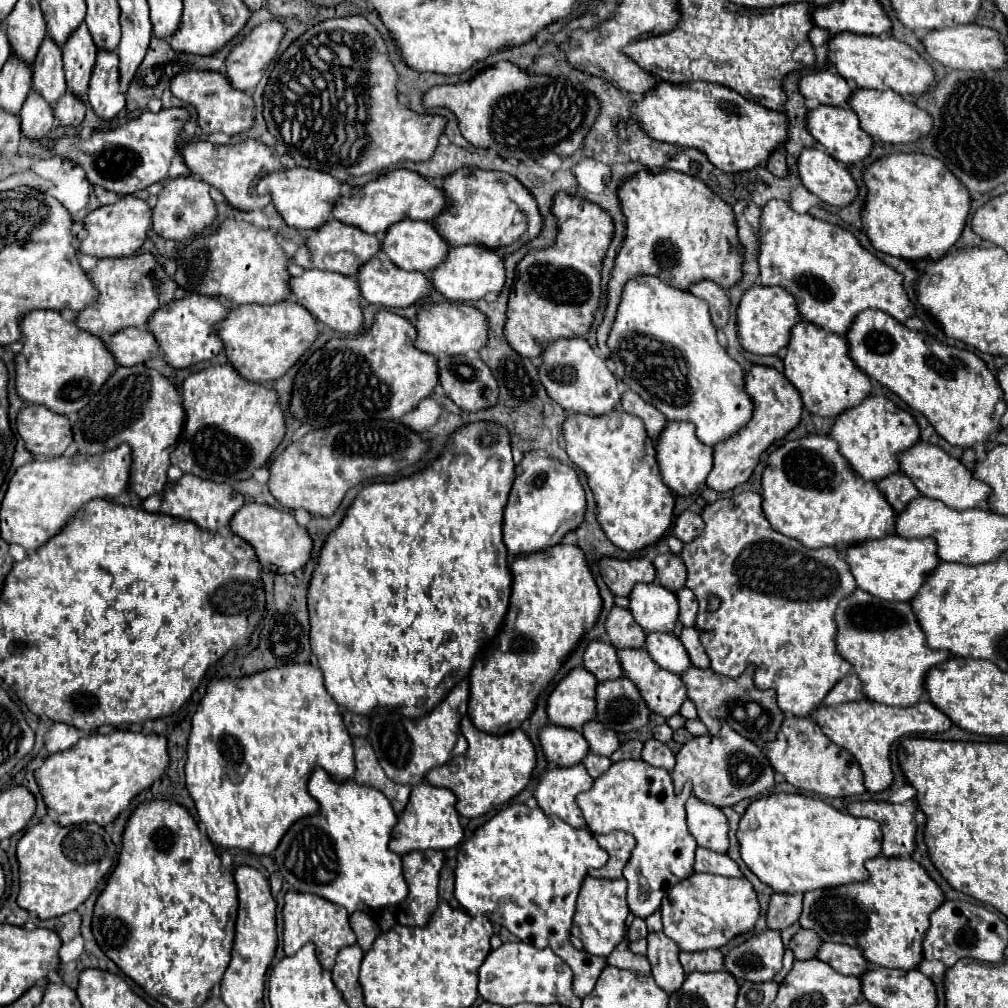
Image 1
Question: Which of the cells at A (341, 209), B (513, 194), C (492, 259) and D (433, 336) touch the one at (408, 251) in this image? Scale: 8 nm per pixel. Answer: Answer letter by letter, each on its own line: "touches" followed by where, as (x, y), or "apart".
A: touches (403, 219)
B: touches (441, 234)
C: touches (441, 263)
D: apart

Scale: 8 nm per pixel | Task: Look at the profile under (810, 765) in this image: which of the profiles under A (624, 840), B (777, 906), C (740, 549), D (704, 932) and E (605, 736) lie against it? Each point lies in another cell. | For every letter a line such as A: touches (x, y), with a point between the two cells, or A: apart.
A: apart
B: apart
C: touches (797, 716)
D: apart
E: apart

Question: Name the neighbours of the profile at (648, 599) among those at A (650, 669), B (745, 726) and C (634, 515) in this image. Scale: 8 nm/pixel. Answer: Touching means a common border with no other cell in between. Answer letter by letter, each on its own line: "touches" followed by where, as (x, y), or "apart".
A: apart
B: apart
C: apart

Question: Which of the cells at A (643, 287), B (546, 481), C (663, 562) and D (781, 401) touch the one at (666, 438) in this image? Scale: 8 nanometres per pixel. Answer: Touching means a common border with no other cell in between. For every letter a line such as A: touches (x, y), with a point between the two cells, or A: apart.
A: touches (694, 431)
B: apart
C: apart
D: touches (712, 466)

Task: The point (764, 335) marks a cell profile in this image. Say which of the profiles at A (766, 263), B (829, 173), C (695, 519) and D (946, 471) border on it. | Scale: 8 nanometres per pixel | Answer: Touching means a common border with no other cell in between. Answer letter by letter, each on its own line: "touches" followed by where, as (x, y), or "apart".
A: touches (792, 297)
B: apart
C: apart
D: apart

